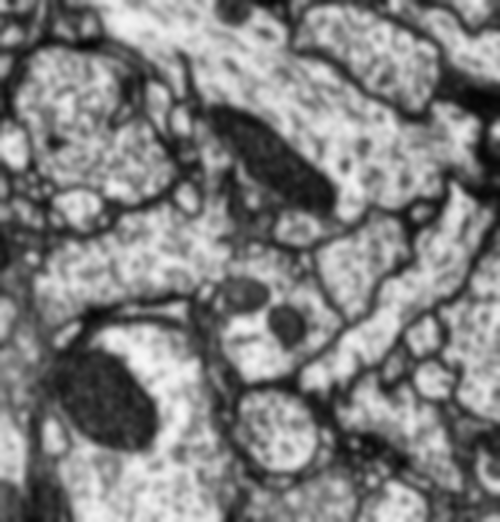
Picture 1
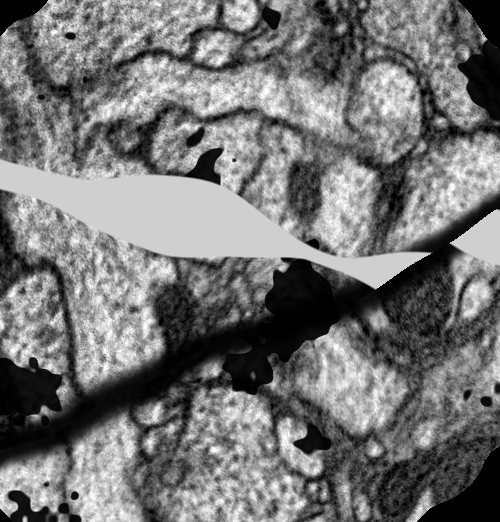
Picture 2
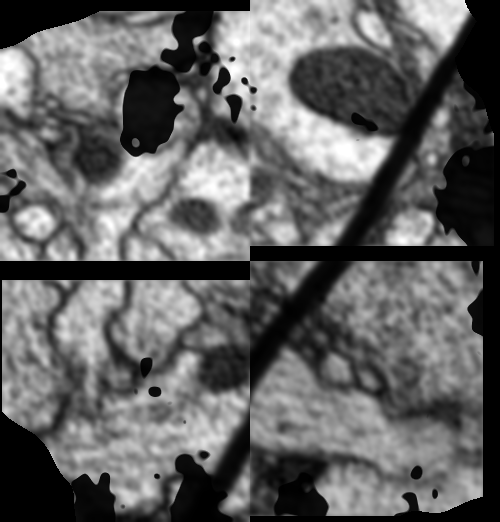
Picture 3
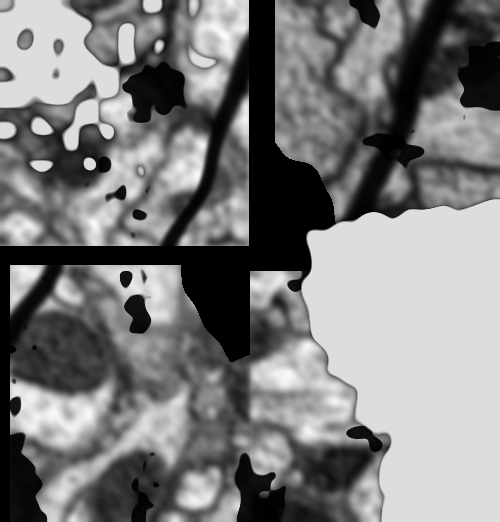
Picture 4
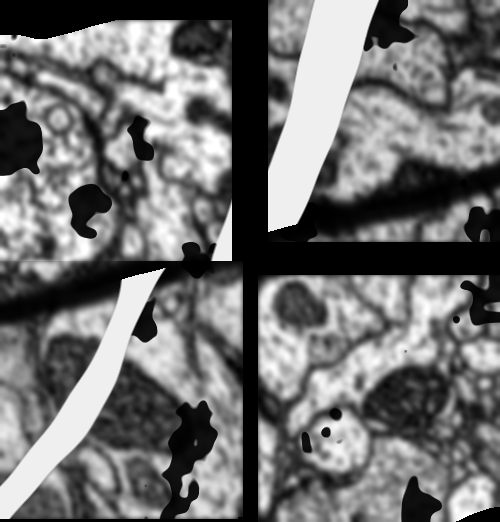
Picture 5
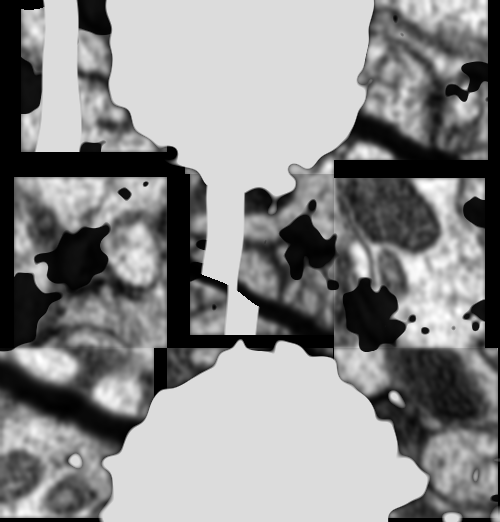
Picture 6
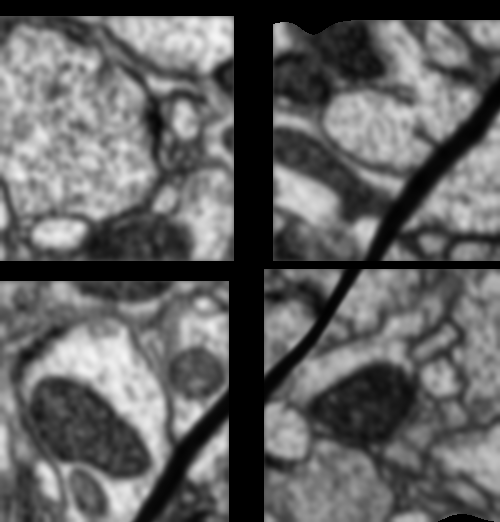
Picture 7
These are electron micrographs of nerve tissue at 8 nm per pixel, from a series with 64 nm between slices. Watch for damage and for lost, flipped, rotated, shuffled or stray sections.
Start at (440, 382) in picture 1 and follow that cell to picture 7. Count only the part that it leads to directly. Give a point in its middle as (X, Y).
(439, 379)

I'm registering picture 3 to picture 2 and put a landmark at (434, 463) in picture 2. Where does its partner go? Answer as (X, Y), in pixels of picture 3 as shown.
(465, 113)

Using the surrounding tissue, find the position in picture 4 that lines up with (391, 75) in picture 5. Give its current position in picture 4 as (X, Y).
(481, 176)

